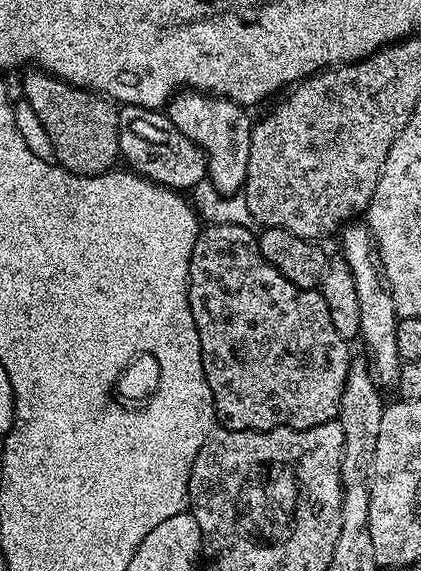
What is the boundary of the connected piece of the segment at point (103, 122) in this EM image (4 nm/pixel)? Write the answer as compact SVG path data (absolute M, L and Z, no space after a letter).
M30 70L22 80L22 96L30 104L32 110L40 118L46 129L48 138L52 142L54 159L61 168L67 168L77 176L99 176L111 171L114 163L119 163L118 151L118 108L115 101L99 94L91 92L88 88L77 88L74 84L68 84L56 76L49 75L41 70Z

